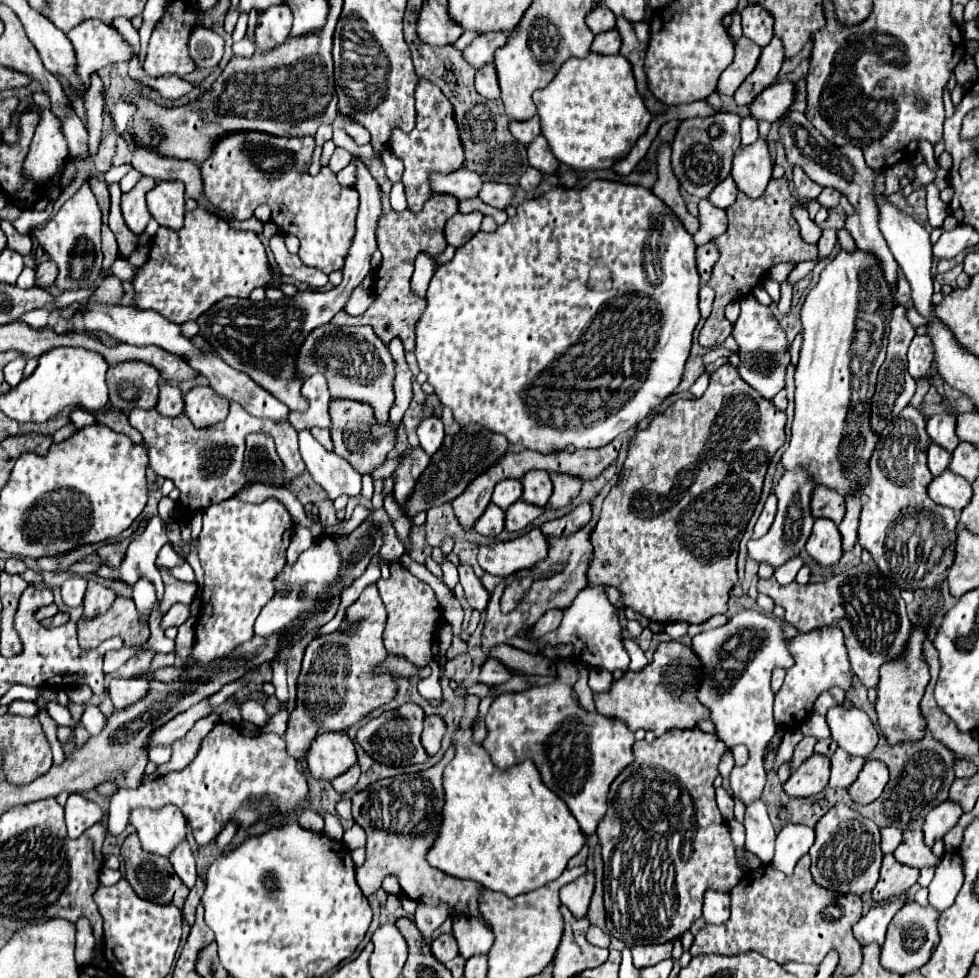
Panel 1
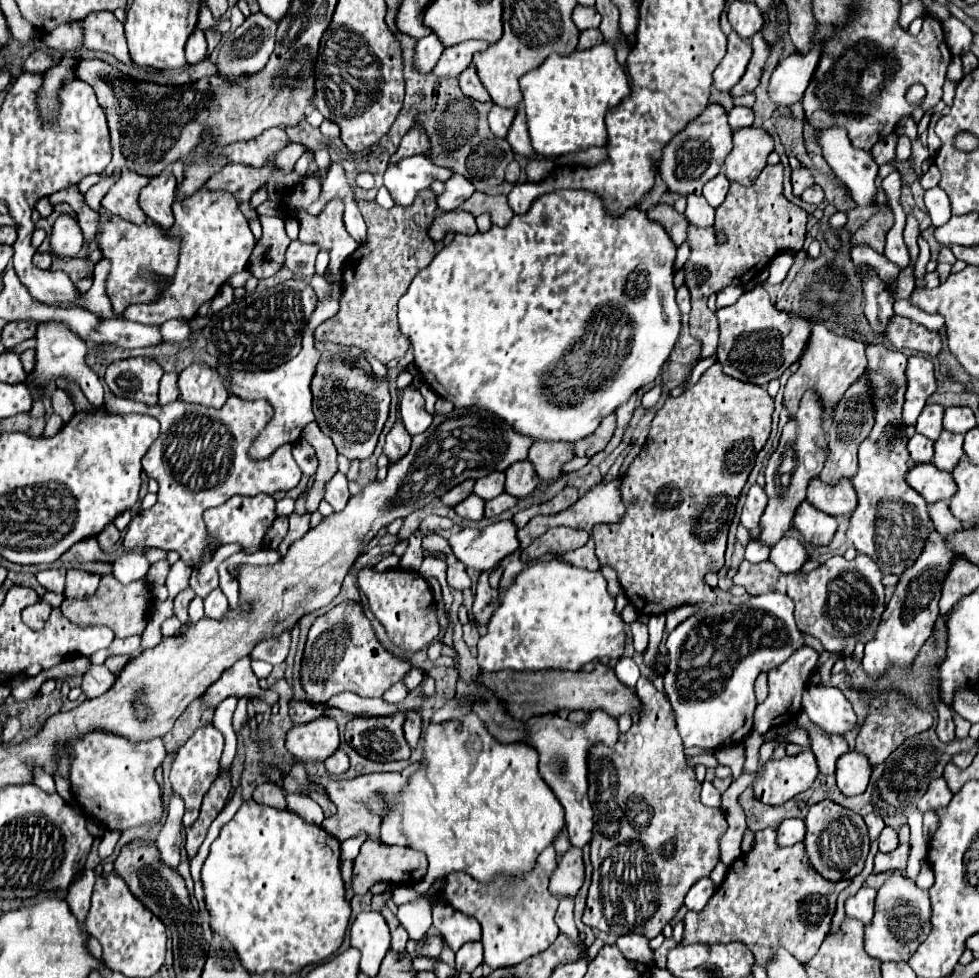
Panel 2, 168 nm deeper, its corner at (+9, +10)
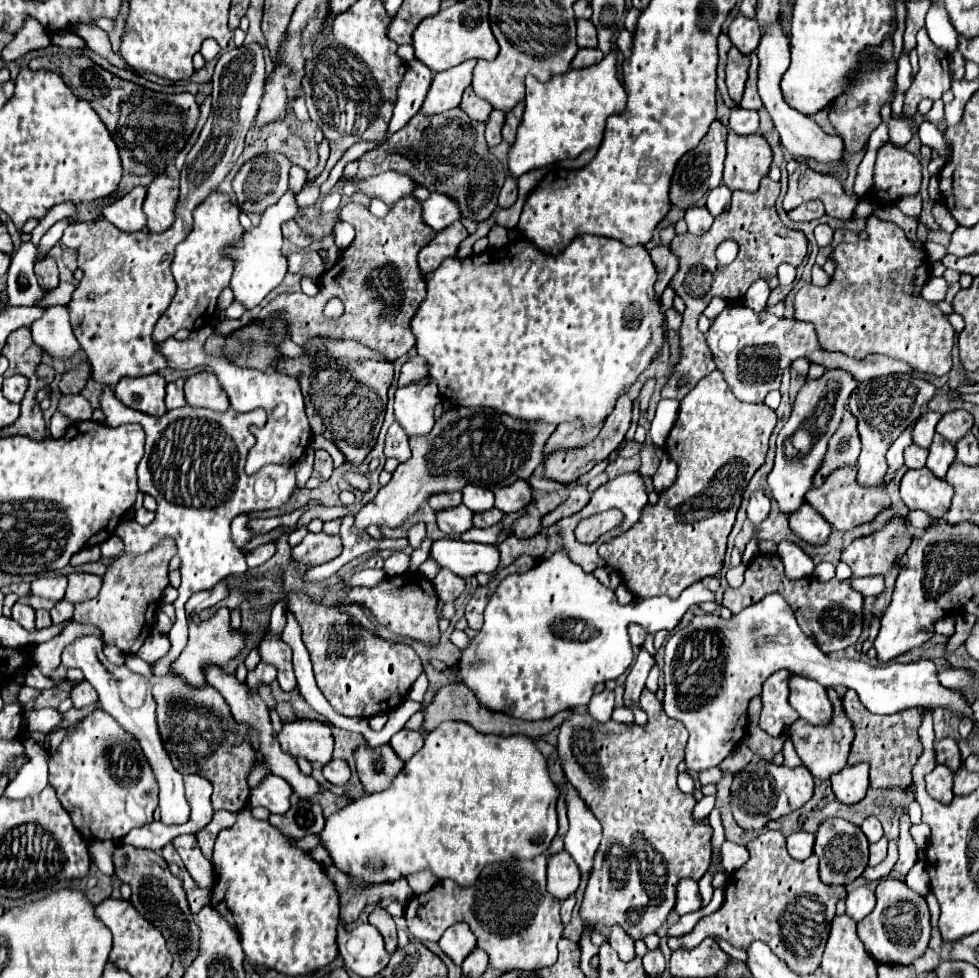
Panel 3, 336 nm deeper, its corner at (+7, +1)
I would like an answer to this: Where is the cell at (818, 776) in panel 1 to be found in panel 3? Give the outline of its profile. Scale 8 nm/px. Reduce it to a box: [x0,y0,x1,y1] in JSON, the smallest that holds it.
[731,758,813,830]

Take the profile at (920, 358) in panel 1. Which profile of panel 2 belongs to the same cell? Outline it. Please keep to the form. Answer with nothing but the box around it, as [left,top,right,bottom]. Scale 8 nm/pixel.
[903,355,935,425]

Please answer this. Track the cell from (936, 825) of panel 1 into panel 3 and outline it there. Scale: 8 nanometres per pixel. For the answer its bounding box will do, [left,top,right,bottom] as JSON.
[925,766,953,804]

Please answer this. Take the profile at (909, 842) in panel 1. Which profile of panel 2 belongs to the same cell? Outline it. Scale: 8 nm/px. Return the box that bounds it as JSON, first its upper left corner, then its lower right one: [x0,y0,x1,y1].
[879,827,899,853]

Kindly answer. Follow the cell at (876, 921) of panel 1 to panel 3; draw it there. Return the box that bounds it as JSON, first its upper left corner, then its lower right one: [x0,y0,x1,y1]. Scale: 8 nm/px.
[847,886,875,920]

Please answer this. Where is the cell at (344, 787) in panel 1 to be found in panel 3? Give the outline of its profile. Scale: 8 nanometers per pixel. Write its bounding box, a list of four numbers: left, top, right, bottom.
[323,760,349,786]

